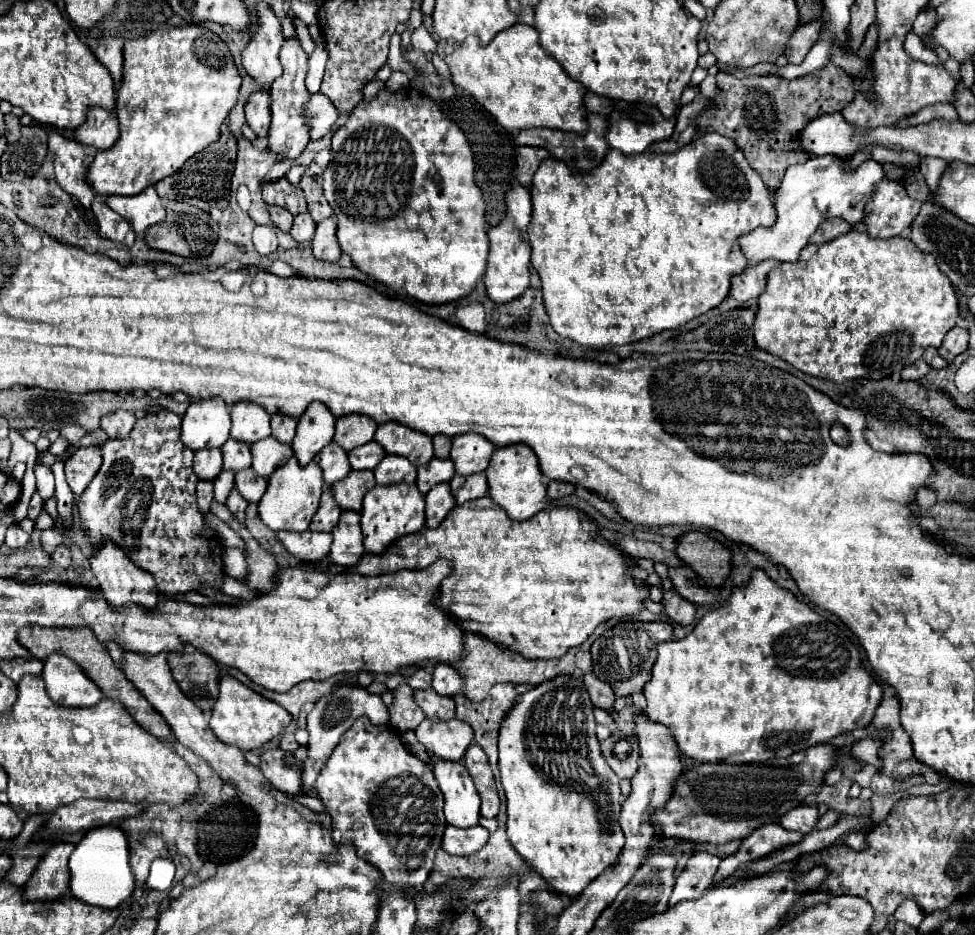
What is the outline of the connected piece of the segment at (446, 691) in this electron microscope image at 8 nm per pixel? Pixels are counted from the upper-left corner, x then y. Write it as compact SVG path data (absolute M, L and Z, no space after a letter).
M435 665L435 671L433 671L433 689L439 695L453 697L453 695L457 695L457 693L461 693L465 689L465 679L451 665Z

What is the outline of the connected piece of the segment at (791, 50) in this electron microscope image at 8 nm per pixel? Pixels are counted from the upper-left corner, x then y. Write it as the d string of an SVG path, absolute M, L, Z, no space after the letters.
M819 19L811 21L811 23L805 23L805 25L801 25L801 27L795 29L795 33L787 41L787 49L785 49L785 53L789 57L789 63L799 65L805 59L807 51L817 41L819 29L821 29L821 21Z

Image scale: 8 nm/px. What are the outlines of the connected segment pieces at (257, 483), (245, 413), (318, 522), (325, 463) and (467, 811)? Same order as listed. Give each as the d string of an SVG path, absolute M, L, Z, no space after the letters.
M243 469L243 473L235 475L235 489L247 501L259 501L267 489L267 479L253 473L253 469Z
M243 401L239 405L233 405L231 419L233 419L231 437L235 441L243 441L247 445L253 445L253 443L271 435L267 411L259 409L259 405L251 405L251 401Z
M323 491L321 503L319 503L319 513L315 513L315 521L311 521L309 529L311 531L333 531L341 515L339 505L333 501L329 491Z
M329 443L327 447L323 447L317 453L315 461L323 469L323 479L325 479L327 485L333 485L335 481L341 481L351 471L349 461L347 461L347 453L343 449L339 449L339 445L335 445L335 443Z
M437 761L433 765L435 779L445 797L445 819L449 825L469 829L479 823L479 793L463 763Z

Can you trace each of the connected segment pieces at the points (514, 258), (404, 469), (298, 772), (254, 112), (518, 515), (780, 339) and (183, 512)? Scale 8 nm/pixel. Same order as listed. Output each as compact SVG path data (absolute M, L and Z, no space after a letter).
M513 187L507 197L507 215L505 219L489 229L489 261L487 271L483 275L483 283L487 287L487 295L495 303L509 303L517 297L521 297L531 283L531 247L529 241L523 237L527 235L527 227L531 223L531 195L525 187Z
M385 455L385 459L375 467L377 485L413 485L417 469L401 455Z
M283 749L265 751L261 755L261 771L275 789L287 795L303 795L303 761L295 755Z
M259 91L259 93L251 95L251 101L247 103L245 115L247 115L247 123L253 129L253 133L257 137L267 137L269 125L271 125L269 93L267 91Z
M511 445L507 449L495 449L491 465L485 469L485 473L487 473L491 499L499 507L503 507L513 521L527 521L535 513L545 509L547 493L545 493L543 475L539 473L539 463L535 453L531 453L527 445Z
M851 229L847 235L841 235L829 243L821 243L821 245L809 243L801 253L807 253L807 259L801 261L799 265L779 263L779 267L775 267L769 273L767 287L759 295L759 311L757 311L755 323L753 323L753 337L755 337L755 345L759 349L787 361L789 365L793 365L795 369L799 369L807 375L813 375L813 377L819 377L825 381L833 381L833 383L845 383L849 379L883 379L883 377L889 377L895 371L901 371L903 367L921 359L921 355L927 347L939 347L943 343L945 333L957 323L959 307L957 307L957 297L955 297L951 281L947 281L947 277L943 277L943 273L939 271L935 257L919 251L917 245L905 237L873 239L865 231Z
M161 411L141 419L141 423L135 425L127 439L103 441L103 465L79 497L81 527L89 531L91 543L97 545L103 541L103 537L117 543L135 561L135 565L139 565L155 577L159 593L167 595L195 591L199 585L211 585L219 589L219 581L223 577L221 567L225 551L217 533L203 525L203 515L195 505L195 485L199 479L191 469L193 453L191 449L183 449L179 429L181 417L177 417L171 411Z

